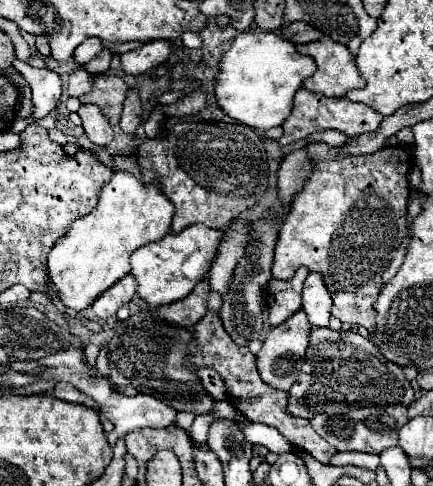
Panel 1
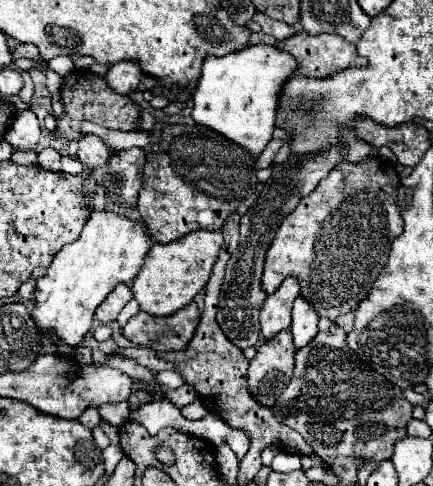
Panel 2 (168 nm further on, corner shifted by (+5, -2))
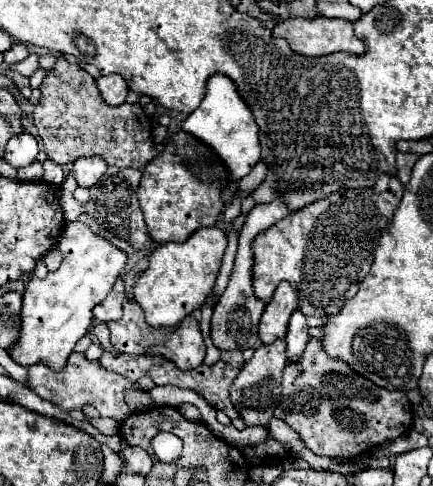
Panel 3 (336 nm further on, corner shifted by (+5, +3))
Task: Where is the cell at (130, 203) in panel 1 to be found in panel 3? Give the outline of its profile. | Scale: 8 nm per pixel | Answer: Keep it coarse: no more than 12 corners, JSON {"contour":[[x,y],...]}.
{"contour":[[80,221],[32,277],[8,355],[60,371],[126,255]]}

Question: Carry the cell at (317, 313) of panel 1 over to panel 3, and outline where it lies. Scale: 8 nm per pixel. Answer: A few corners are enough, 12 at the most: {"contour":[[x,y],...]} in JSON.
{"contour":[[294,311],[286,335],[286,357],[298,361],[308,343],[302,311]]}

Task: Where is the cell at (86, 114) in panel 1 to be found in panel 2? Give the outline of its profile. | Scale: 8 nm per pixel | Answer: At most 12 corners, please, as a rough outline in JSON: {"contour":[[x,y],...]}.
{"contour":[[96,134],[82,136],[78,158],[96,168],[110,150]]}

